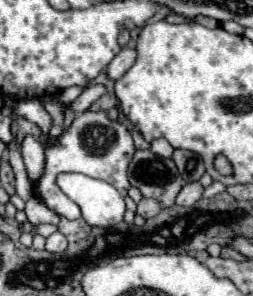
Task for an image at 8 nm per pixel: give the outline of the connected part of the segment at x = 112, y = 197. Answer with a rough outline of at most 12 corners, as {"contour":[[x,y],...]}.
{"contour":[[60,174],[58,186],[90,226],[124,218],[114,186],[84,174]]}

